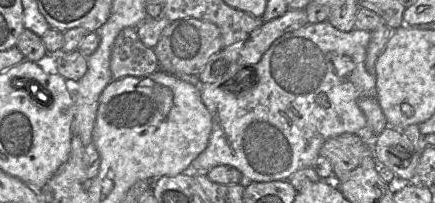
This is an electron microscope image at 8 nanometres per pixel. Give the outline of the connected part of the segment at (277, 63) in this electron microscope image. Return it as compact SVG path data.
M327 21L308 23L275 40L263 54L260 61L253 66L252 73L246 72L243 74L239 72L232 80L224 83L200 84L202 102L212 118L212 131L207 148L192 162L190 169L184 173L193 176L196 174L206 175L216 166L227 165L236 168L244 177L252 182L286 181L298 170L312 166L327 139L344 133L362 134L365 137L364 132L366 131L367 121L363 112L358 107L357 101L361 97L377 99L376 77L370 74L365 67L366 51L370 35L370 32L358 29L353 29L349 32L339 31Z

